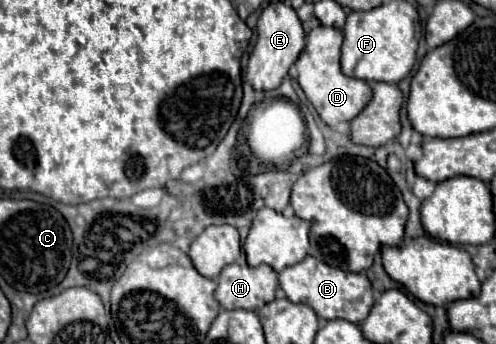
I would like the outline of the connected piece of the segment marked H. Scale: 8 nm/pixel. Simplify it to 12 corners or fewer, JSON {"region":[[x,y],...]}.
{"region":[[228,265],[214,297],[256,311],[276,297],[272,267]]}

